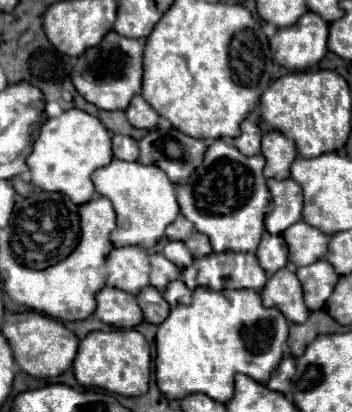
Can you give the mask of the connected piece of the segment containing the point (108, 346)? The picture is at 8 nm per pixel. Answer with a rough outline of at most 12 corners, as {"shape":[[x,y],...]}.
{"shape":[[137,330],[91,332],[73,372],[85,388],[147,392],[149,344]]}

